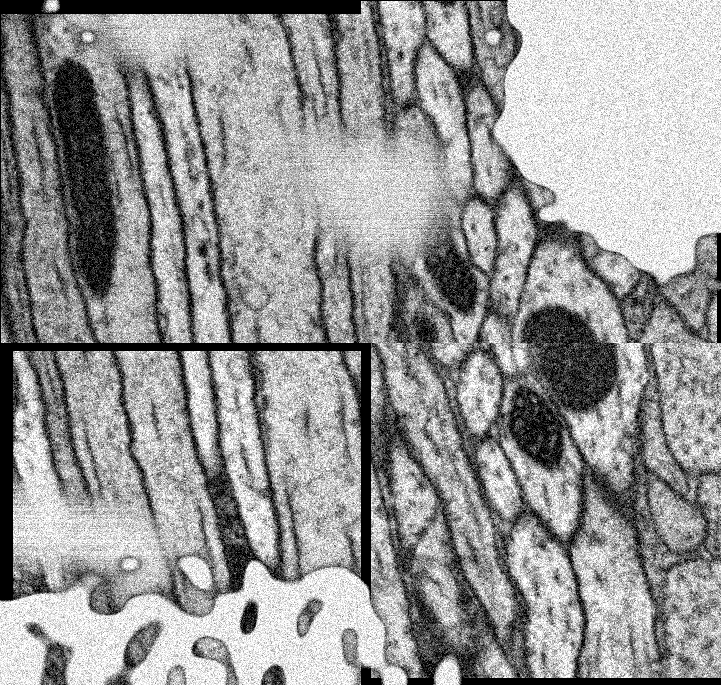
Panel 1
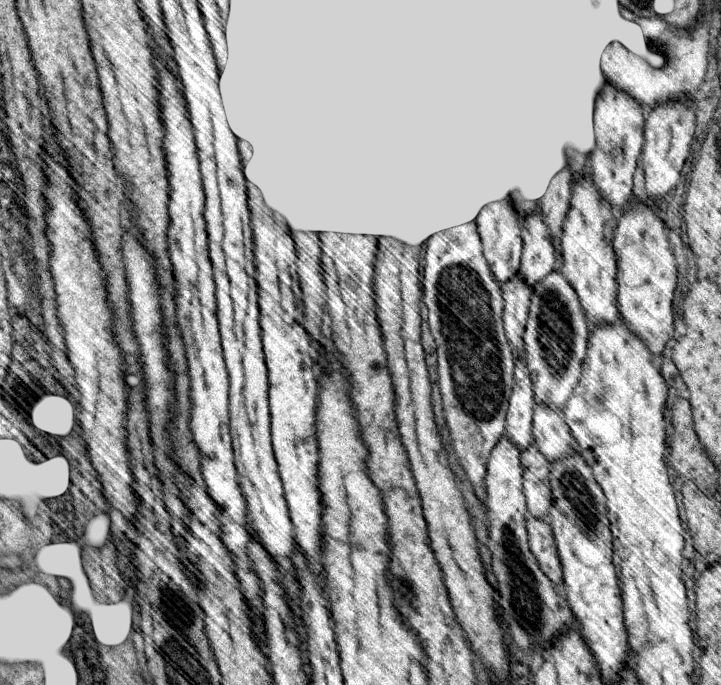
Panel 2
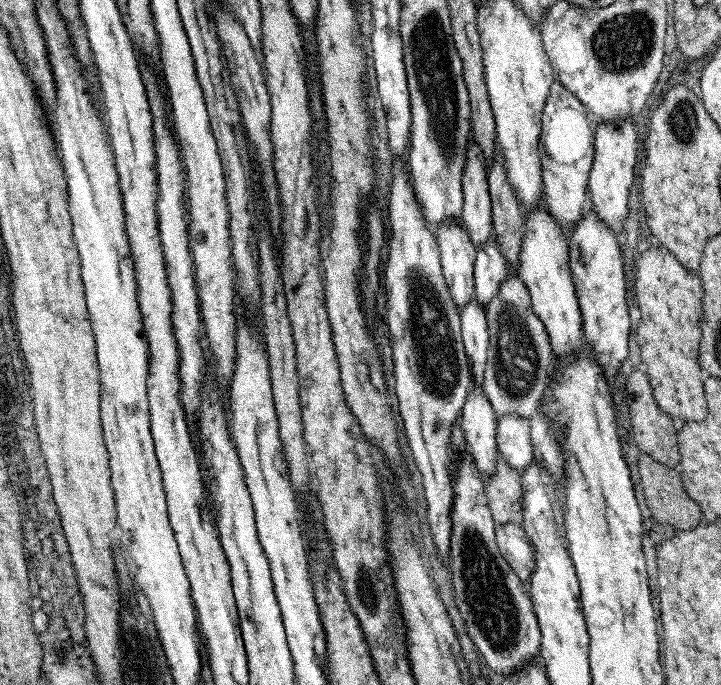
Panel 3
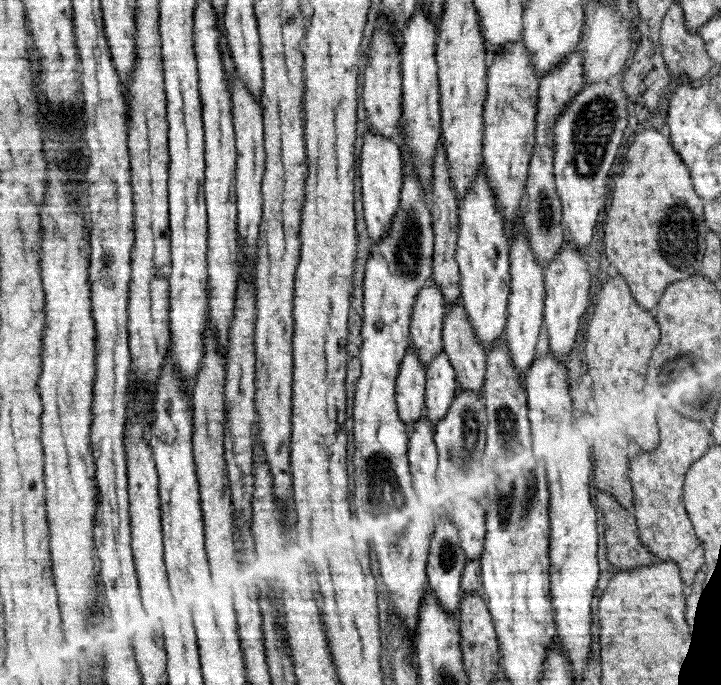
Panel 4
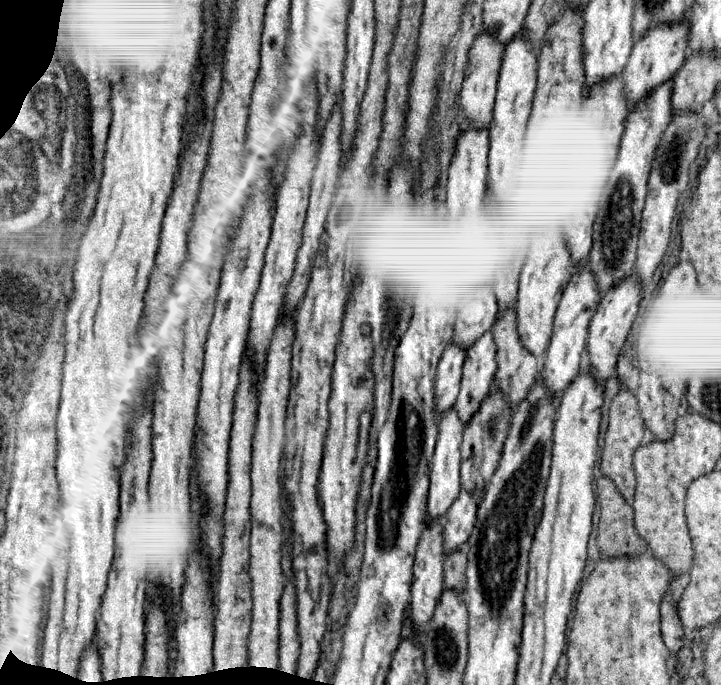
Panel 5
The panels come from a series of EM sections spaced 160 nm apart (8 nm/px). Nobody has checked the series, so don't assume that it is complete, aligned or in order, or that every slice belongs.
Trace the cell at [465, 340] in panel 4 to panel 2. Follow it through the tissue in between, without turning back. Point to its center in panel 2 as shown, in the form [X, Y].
[554, 190]

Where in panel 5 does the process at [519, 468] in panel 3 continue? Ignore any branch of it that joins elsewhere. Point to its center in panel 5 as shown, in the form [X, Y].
[461, 514]

